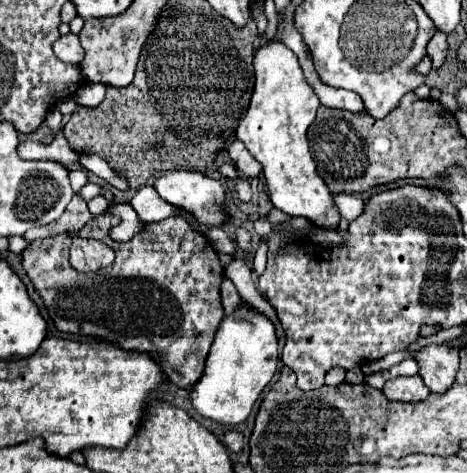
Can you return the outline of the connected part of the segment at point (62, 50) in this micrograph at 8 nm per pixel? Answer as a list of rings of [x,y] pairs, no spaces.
[[[68,33],[64,37],[58,37],[54,41],[54,53],[60,61],[68,61],[68,63],[80,63],[84,59],[84,49],[80,45],[80,39],[78,35],[74,33]]]

